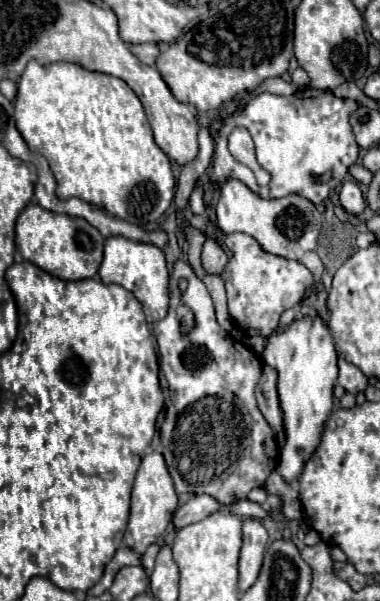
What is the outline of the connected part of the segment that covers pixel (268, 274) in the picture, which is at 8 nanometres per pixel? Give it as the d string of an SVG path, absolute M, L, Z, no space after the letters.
M246 233L226 235L224 245L232 253L220 275L228 293L228 311L244 333L266 337L278 327L280 315L302 299L304 291L314 283L314 277L302 263L280 259L262 251L260 245Z

